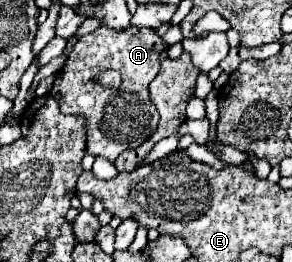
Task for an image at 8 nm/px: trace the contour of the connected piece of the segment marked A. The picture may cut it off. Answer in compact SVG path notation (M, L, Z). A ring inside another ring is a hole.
M102 26L96 32L90 32L90 34L84 34L78 38L74 50L70 52L66 66L56 76L50 96L54 96L58 100L58 108L62 114L82 116L88 122L86 124L86 138L88 138L86 150L92 156L104 156L110 162L114 162L124 150L138 148L142 142L146 142L154 134L154 130L158 126L158 110L154 108L154 104L150 100L148 86L156 78L156 74L160 70L160 62L166 58L166 52L168 52L168 44L164 44L162 36L158 36L152 28L130 26L128 30L116 32L112 28ZM104 70L118 70L122 74L120 88L104 88L102 84L96 84L96 78Z

